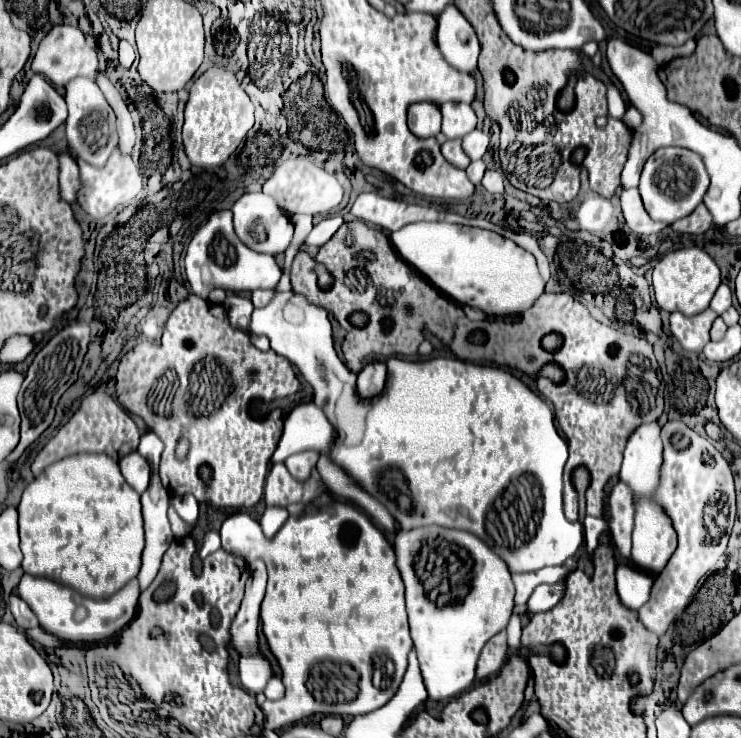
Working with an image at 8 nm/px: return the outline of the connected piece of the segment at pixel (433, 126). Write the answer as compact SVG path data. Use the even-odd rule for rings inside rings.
M418 102L408 108L408 128L418 138L430 138L440 132L442 114L432 102Z

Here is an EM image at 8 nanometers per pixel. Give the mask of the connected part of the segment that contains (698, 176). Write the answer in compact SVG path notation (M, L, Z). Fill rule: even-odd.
M660 148L648 158L642 170L640 196L652 220L672 224L694 212L694 208L702 202L702 196L706 194L708 184L708 172L702 166L702 158L696 152L686 148Z

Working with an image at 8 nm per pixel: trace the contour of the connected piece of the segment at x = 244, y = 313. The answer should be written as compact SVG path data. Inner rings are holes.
M228 294L226 300L222 302L226 314L228 314L228 322L232 326L236 326L238 330L250 332L250 314L254 310L252 300L238 296L238 294Z

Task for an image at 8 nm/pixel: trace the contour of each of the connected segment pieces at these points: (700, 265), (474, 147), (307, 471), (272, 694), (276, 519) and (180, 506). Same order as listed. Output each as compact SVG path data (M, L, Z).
M692 246L692 248L680 248L674 252L668 252L664 258L658 260L652 272L652 286L656 294L656 302L666 312L682 312L686 316L694 316L708 308L716 288L720 286L720 268L716 262L708 256L706 250Z
M472 130L462 138L462 148L470 160L480 160L488 148L488 136L482 130Z
M306 450L306 452L298 452L292 454L284 464L288 468L288 472L296 478L296 480L308 480L314 466L318 462L318 452L314 450Z
M272 678L272 680L268 682L264 694L266 694L268 700L280 700L280 698L284 696L284 684L282 684L282 680L280 680L280 678Z
M266 508L262 518L260 518L260 526L264 530L264 534L270 538L274 536L274 532L278 532L278 528L282 528L282 524L288 518L288 510L286 508Z
M184 494L184 496L176 498L176 500L172 500L172 506L174 506L174 510L178 512L178 516L180 516L190 528L196 524L200 510L198 510L198 502L196 502L196 498L194 498L192 494Z

